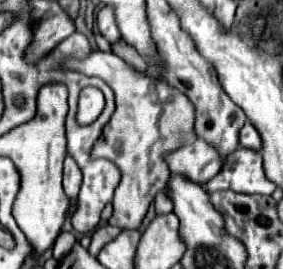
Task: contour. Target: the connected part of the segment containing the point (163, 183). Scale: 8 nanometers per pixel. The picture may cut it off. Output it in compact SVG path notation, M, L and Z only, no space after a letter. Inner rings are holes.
M93 48L83 60L73 56L65 58L63 66L85 76L103 78L115 92L117 110L105 126L103 136L93 146L93 156L107 158L121 170L121 182L115 190L113 216L109 218L109 224L117 228L139 230L155 194L167 188L169 168L163 160L163 154L181 148L195 136L193 104L179 90L149 78L149 74L135 72L119 56L105 54L97 48Z

